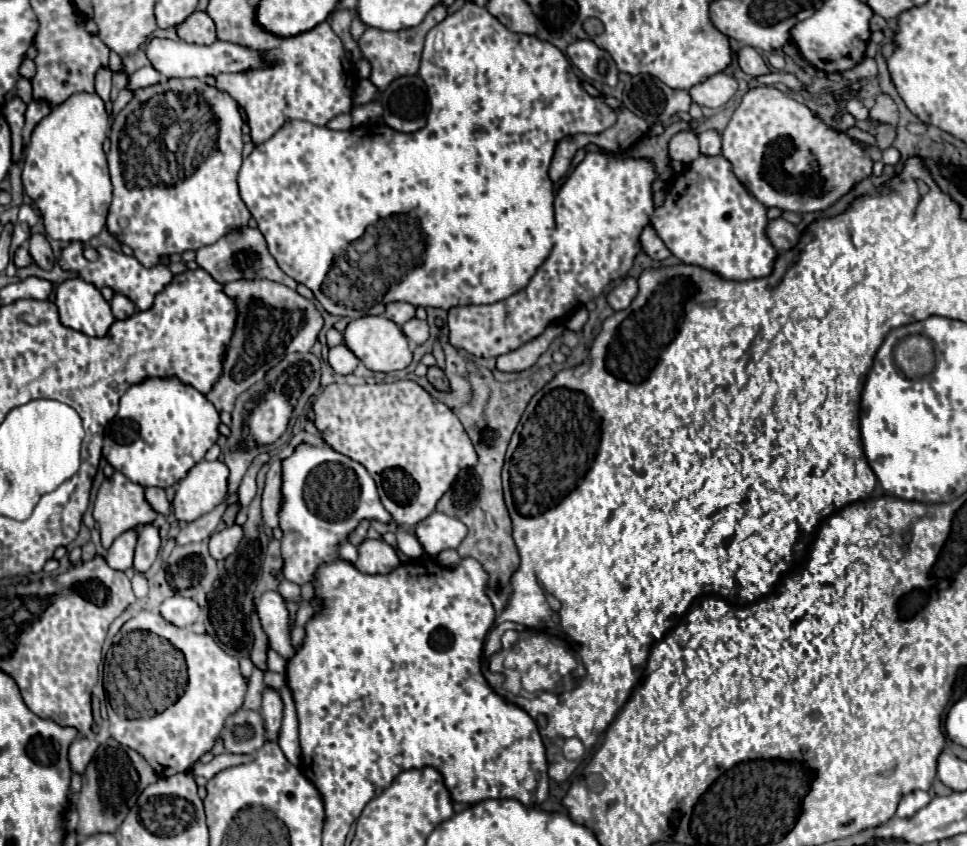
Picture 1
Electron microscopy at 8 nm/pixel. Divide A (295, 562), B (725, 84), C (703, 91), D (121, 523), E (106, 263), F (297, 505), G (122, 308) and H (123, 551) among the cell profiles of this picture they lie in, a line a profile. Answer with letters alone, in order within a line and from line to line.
A F
B C
D
E
G
H

